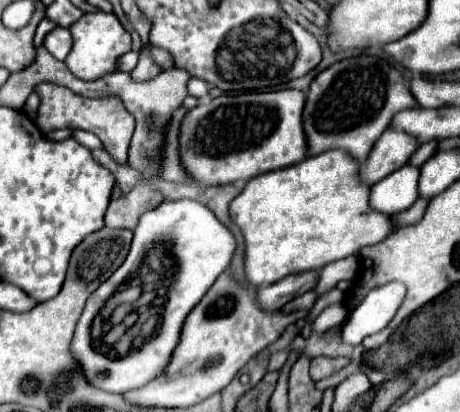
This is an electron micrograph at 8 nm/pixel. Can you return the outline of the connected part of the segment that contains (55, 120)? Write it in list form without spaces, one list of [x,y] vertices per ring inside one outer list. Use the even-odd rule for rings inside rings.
[[[41,83],[41,85],[37,85],[37,87],[35,87],[35,93],[41,97],[41,105],[39,105],[35,123],[37,123],[37,127],[39,127],[43,133],[51,133],[51,131],[65,129],[65,127],[89,131],[89,133],[95,133],[95,135],[103,141],[107,153],[109,153],[115,161],[119,161],[119,163],[125,163],[125,161],[127,161],[127,149],[129,149],[131,137],[133,137],[135,119],[133,119],[133,115],[123,107],[123,103],[121,103],[117,97],[87,99],[87,97],[75,95],[73,91],[67,91],[65,87],[53,85],[53,83]]]

